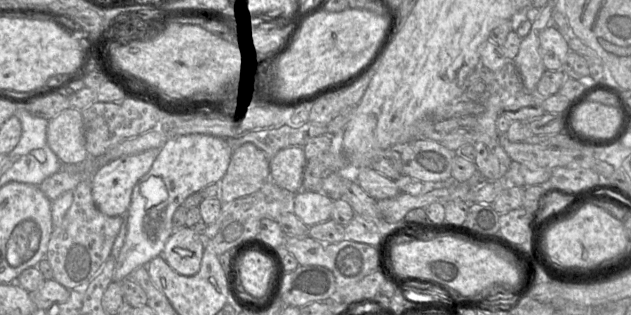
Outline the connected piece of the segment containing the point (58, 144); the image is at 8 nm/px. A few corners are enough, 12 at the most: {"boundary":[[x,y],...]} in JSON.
{"boundary":[[70,107],[49,119],[46,140],[62,164],[88,158],[84,122]]}

